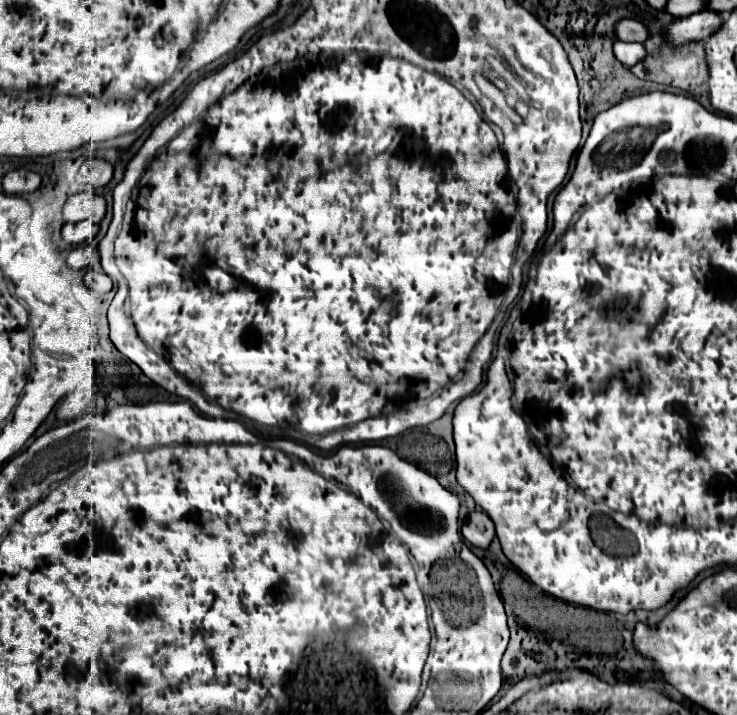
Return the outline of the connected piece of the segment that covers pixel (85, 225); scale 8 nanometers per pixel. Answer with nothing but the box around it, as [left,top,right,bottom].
[62,222,98,246]

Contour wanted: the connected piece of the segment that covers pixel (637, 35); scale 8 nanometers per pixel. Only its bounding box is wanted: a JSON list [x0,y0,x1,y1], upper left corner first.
[616,20,648,42]

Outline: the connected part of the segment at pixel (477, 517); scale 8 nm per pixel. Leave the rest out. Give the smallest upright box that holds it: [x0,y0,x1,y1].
[462,510,496,550]

